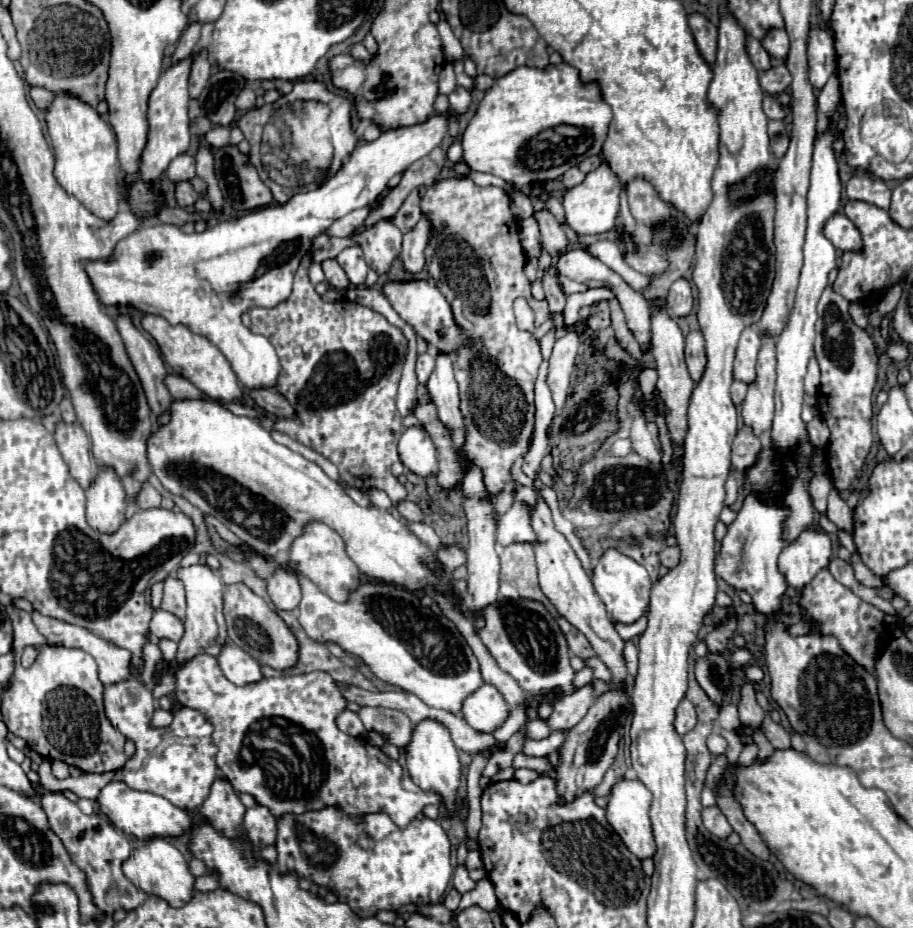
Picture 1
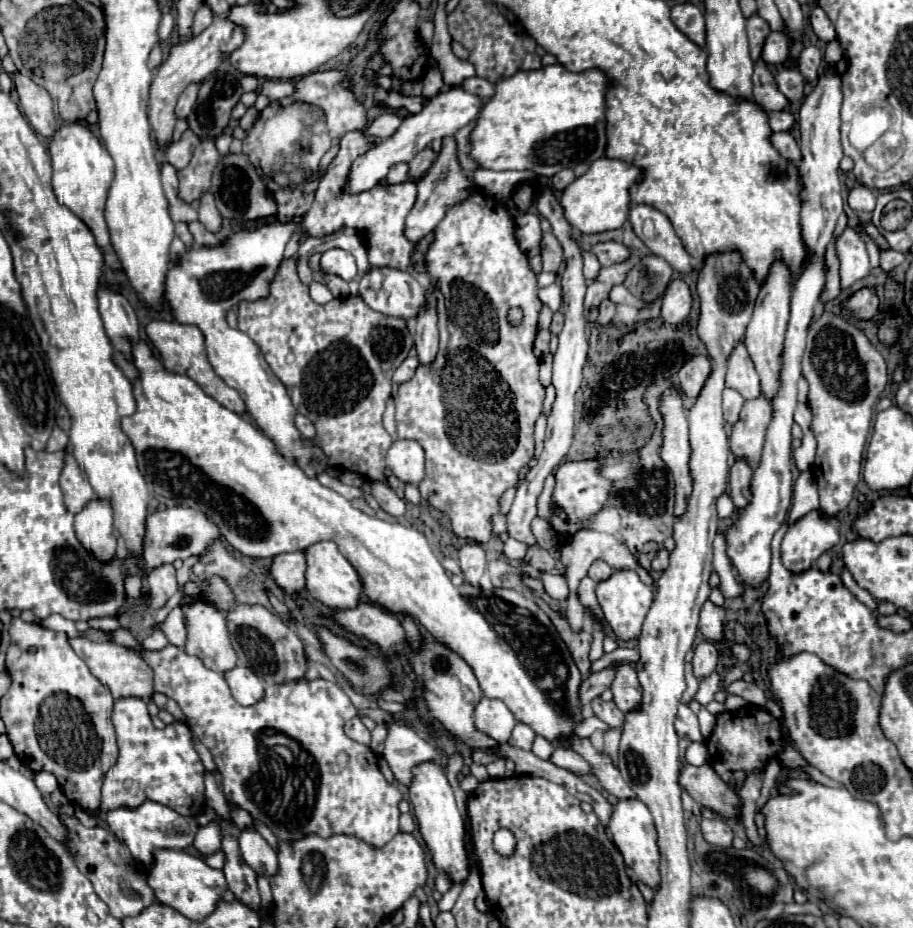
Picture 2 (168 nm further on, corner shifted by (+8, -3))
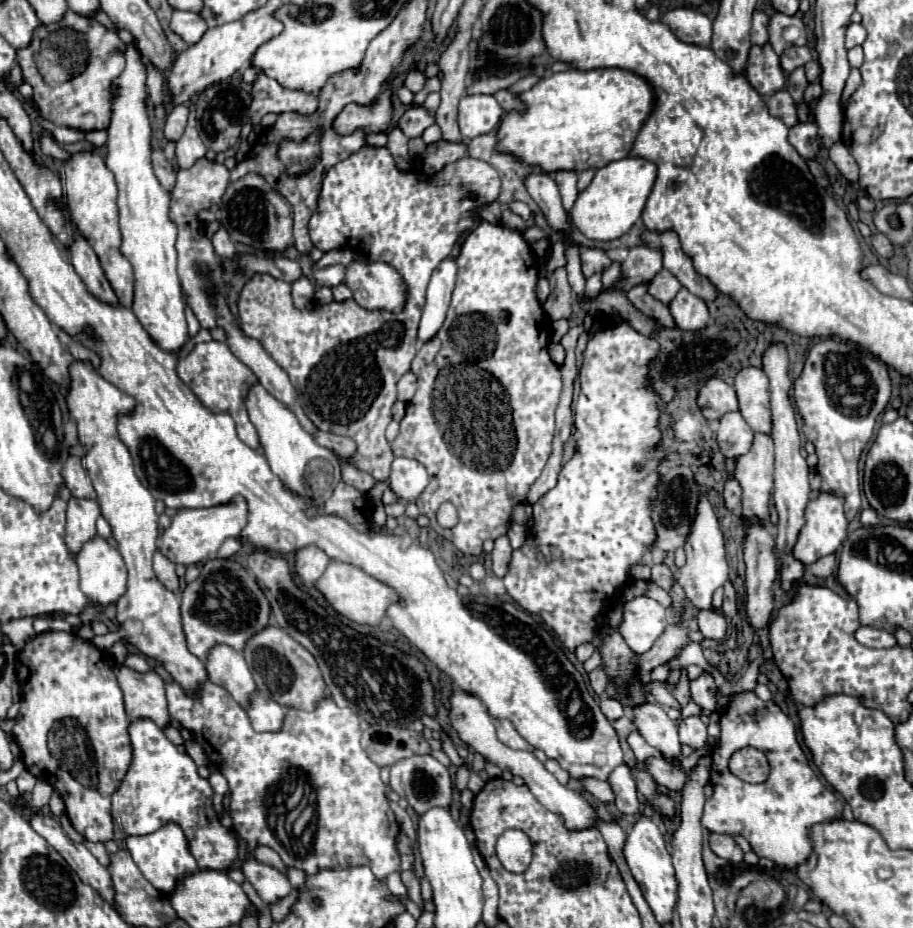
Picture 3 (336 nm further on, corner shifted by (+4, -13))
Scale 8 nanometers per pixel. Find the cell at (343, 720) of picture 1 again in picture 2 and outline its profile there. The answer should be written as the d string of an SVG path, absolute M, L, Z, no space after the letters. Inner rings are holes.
M354 717L346 723L346 735L356 739L358 743L364 743L364 745L370 745L370 739L372 739L372 733L364 727L364 723L360 721L360 717Z

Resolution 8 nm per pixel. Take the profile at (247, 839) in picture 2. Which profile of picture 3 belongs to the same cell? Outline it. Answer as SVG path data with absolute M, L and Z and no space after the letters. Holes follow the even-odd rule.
M248 857L242 863L242 871L266 905L286 897L292 891L292 885L282 871L278 871L276 867L264 865L264 863L256 861L254 857Z

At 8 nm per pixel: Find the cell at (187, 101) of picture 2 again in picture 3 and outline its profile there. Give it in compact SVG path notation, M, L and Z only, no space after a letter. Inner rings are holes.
M178 105L170 111L168 119L166 119L166 127L164 127L164 135L170 141L178 141L186 129L186 119L190 115L188 105Z

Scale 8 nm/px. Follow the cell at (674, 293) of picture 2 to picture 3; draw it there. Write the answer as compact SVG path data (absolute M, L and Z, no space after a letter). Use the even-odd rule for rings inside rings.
M680 289L680 293L668 305L670 313L676 321L676 327L682 331L698 331L708 321L708 307L706 303L692 295L688 289Z

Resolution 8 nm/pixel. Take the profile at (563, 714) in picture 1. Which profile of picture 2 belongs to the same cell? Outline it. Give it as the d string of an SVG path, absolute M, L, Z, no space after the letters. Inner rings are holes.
M608 665L606 669L602 669L602 671L598 671L598 673L592 673L592 675L582 683L582 687L580 687L580 699L584 699L584 705L590 703L592 699L600 697L600 693L612 685L614 677L616 677L614 665Z

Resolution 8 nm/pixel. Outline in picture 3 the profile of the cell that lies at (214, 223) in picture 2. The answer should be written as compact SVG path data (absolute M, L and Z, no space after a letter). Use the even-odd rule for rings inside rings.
M220 227L214 235L212 235L212 245L218 257L234 257L236 249L234 249L234 241L228 237L226 229Z

